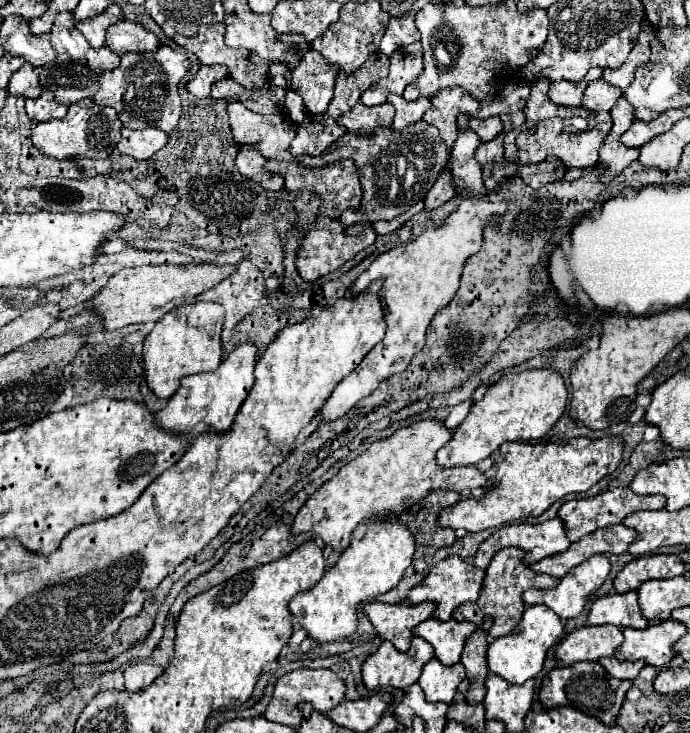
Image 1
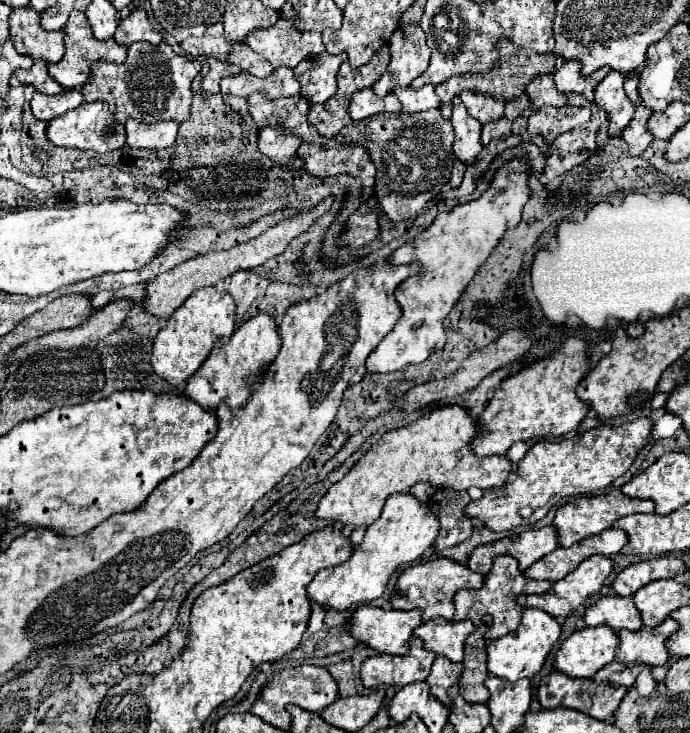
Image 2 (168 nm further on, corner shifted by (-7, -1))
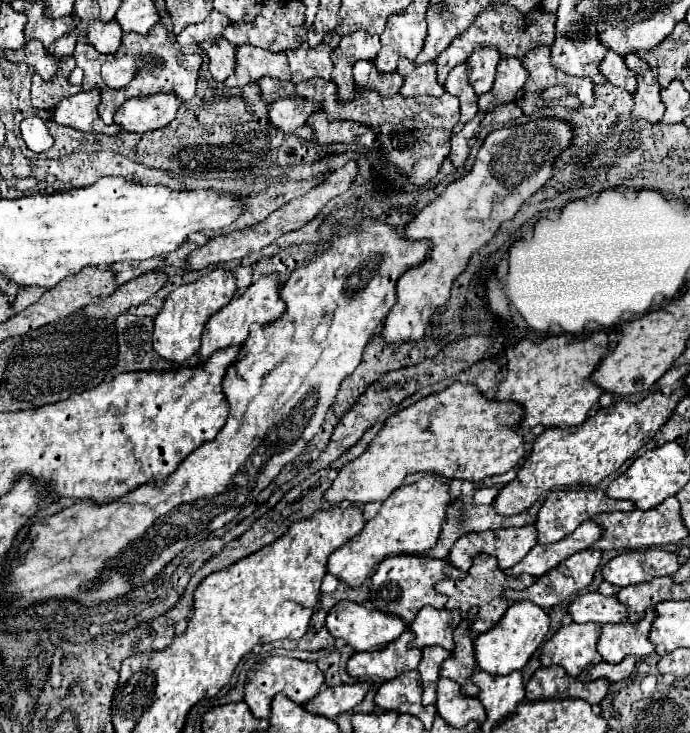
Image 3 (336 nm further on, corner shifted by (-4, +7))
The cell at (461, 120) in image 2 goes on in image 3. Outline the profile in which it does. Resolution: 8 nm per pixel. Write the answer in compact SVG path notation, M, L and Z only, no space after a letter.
M459 64L455 66L445 82L445 90L453 96L459 98L459 108L461 108L461 118L453 128L453 134L459 132L475 114L477 114L477 96L473 92L473 88L467 82L467 64Z

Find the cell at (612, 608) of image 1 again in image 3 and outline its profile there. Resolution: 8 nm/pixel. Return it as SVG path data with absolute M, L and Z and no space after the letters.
M587 592L577 596L569 606L573 622L595 622L595 624L621 624L627 620L627 606L617 596L603 596L599 592Z

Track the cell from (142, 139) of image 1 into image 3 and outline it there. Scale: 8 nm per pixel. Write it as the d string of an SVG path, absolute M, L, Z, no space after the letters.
M159 94L147 98L129 98L115 112L115 122L127 132L151 132L165 128L177 114L179 100L175 94Z

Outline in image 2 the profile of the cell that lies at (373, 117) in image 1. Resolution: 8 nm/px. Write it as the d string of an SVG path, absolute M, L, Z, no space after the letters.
M362 88L362 90L354 92L348 112L350 112L352 120L364 120L364 118L370 118L380 112L396 112L398 114L400 104L392 92L388 96L380 98L374 94L372 88Z

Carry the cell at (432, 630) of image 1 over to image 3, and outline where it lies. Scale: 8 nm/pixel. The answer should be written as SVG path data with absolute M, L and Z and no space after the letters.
M425 606L409 624L409 630L415 634L415 644L419 648L437 644L451 650L455 648L453 630L459 626L459 622L459 610L435 610L431 606Z

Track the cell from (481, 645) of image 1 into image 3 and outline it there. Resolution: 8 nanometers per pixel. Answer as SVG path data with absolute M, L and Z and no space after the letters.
M463 620L455 628L455 634L453 636L455 638L461 638L461 640L457 640L455 650L451 652L451 658L447 658L441 664L441 676L455 680L465 694L477 696L479 694L479 688L471 682L471 676L473 676L473 672L477 668L475 666L475 650L473 650L475 634L469 628L469 620Z

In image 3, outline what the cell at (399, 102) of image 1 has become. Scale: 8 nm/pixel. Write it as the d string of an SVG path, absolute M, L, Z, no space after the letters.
M399 60L397 72L405 76L401 96L441 96L445 92L445 88L437 84L433 62L417 66L411 60Z

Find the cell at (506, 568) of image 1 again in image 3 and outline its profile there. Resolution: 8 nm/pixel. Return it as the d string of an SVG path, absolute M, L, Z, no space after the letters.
M479 554L479 556L473 558L473 566L469 568L467 578L463 578L463 580L443 580L443 582L437 584L437 592L443 592L449 598L447 604L445 604L445 608L455 608L465 618L467 618L469 610L473 606L477 606L479 608L479 614L477 614L477 620L471 622L471 630L481 634L481 632L489 630L491 626L495 626L503 618L505 610L509 608L507 598L503 598L505 582L507 582L507 574L497 568L497 560L493 556Z

